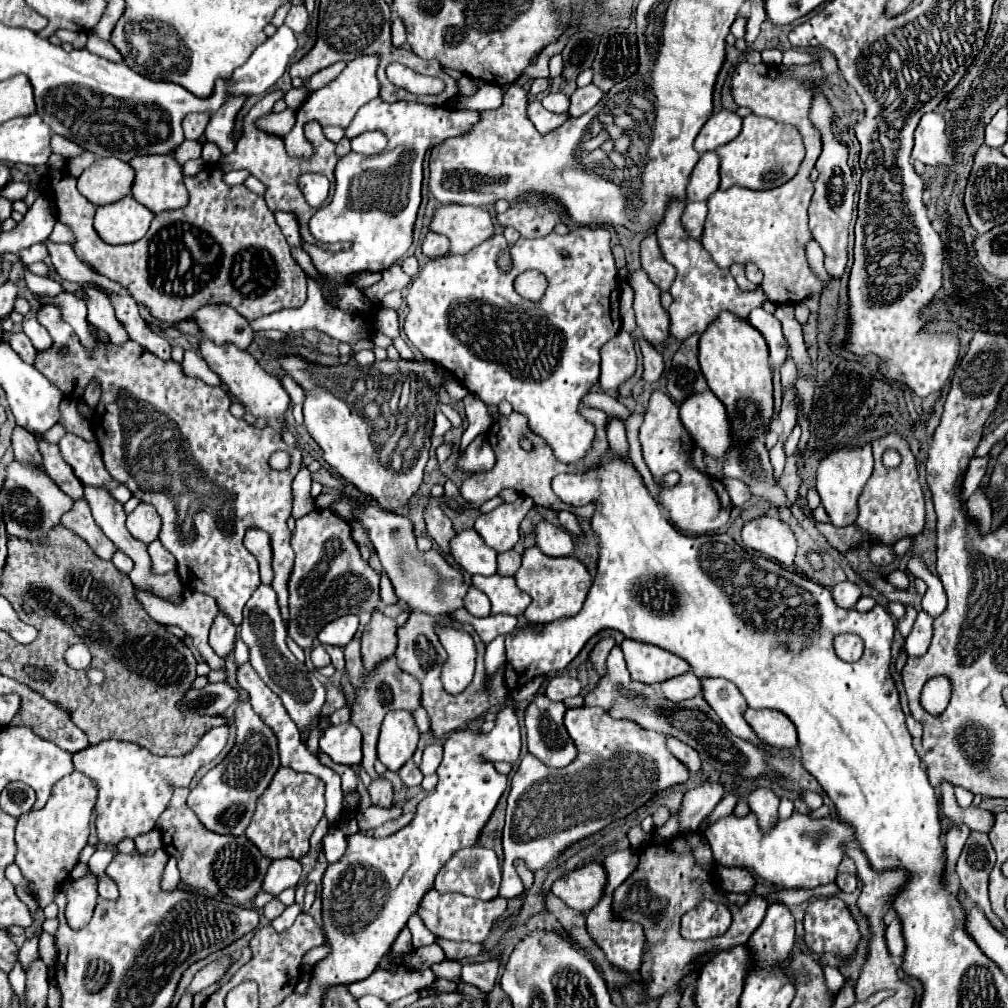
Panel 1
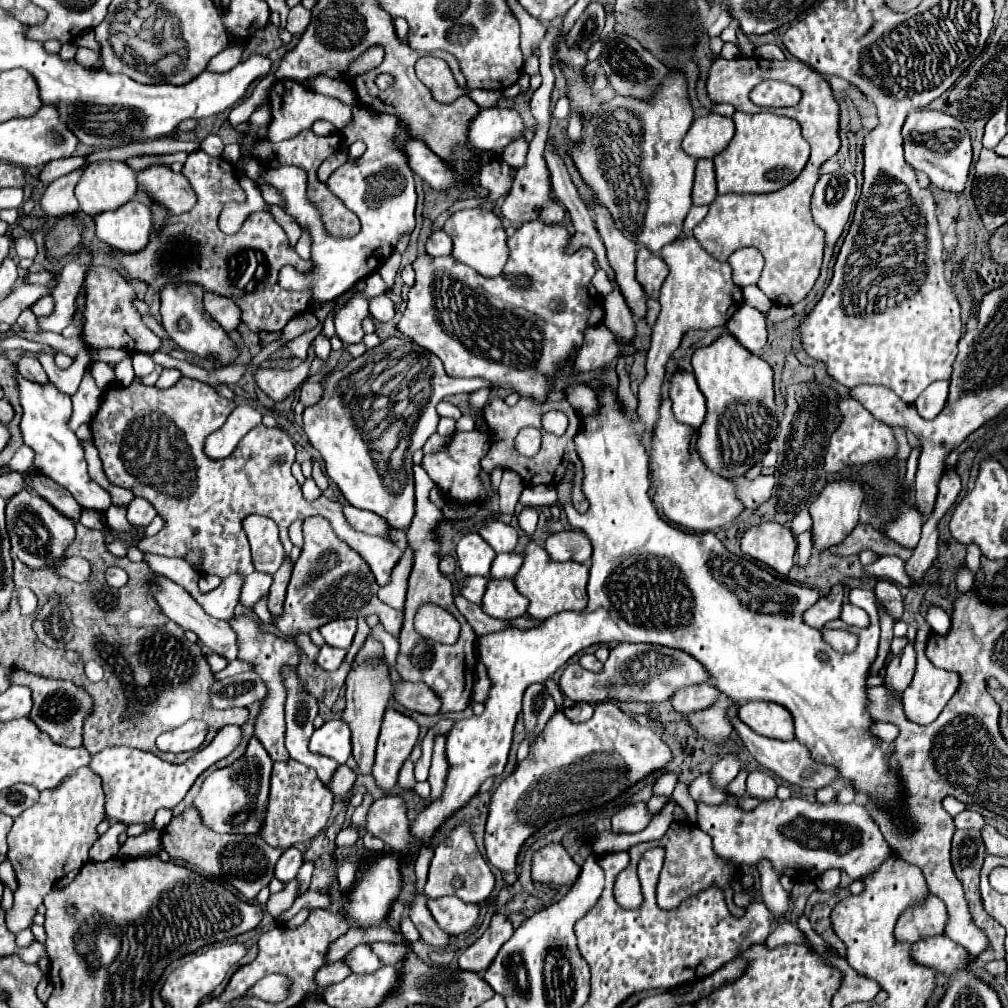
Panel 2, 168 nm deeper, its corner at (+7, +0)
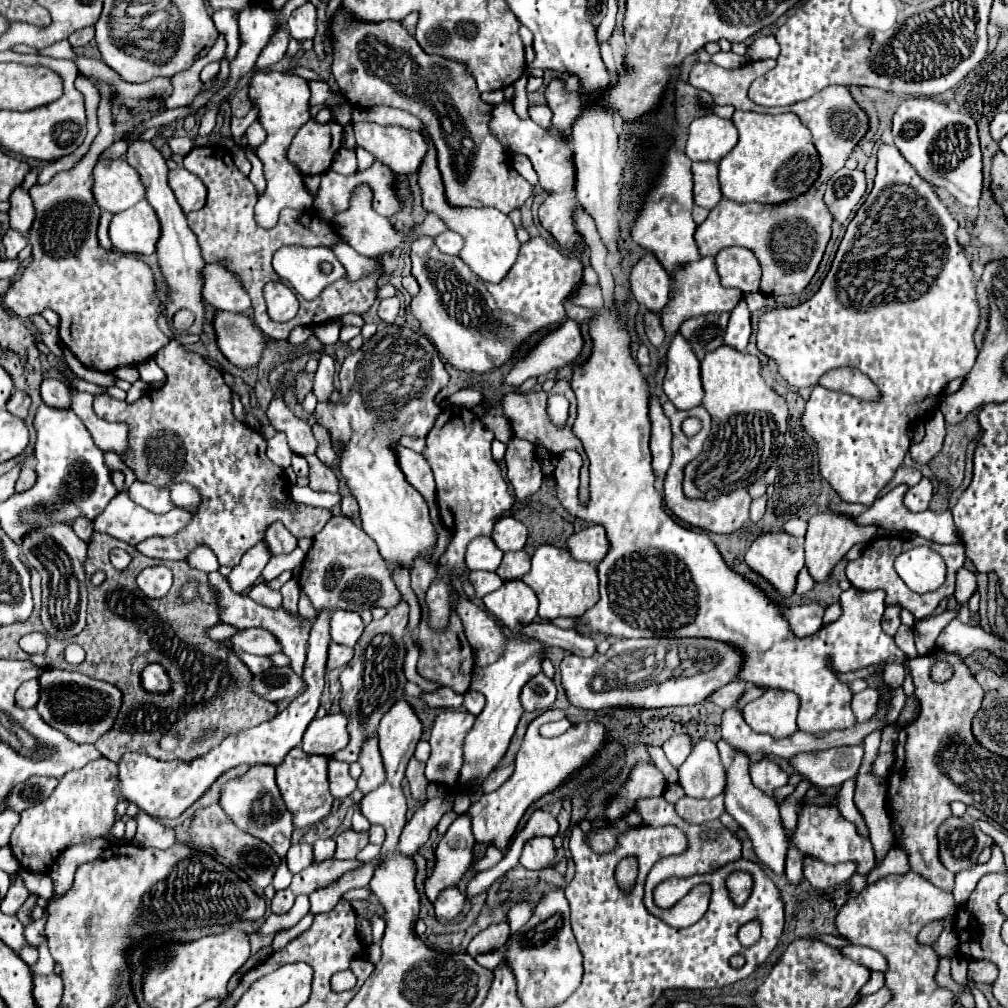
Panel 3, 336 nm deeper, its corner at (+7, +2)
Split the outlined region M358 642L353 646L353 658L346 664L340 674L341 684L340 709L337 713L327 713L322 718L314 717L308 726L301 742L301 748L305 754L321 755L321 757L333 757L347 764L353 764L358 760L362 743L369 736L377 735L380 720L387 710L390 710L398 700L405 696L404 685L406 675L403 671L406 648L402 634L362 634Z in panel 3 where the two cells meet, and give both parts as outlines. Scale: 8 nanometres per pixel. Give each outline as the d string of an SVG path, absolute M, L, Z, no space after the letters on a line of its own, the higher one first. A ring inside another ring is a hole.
M362 634L358 642L353 646L353 658L346 664L344 671L340 674L339 681L341 684L340 709L341 714L348 720L347 729L349 733L349 742L346 748L335 752L333 758L341 760L347 764L353 764L358 760L362 743L369 736L377 735L377 729L380 720L387 710L390 710L398 700L405 696L404 685L406 685L406 675L403 671L406 648L404 636L402 634Z
M327 713L322 718L314 717L301 742L305 754L333 757L335 752L346 748L349 742L348 720L341 714Z

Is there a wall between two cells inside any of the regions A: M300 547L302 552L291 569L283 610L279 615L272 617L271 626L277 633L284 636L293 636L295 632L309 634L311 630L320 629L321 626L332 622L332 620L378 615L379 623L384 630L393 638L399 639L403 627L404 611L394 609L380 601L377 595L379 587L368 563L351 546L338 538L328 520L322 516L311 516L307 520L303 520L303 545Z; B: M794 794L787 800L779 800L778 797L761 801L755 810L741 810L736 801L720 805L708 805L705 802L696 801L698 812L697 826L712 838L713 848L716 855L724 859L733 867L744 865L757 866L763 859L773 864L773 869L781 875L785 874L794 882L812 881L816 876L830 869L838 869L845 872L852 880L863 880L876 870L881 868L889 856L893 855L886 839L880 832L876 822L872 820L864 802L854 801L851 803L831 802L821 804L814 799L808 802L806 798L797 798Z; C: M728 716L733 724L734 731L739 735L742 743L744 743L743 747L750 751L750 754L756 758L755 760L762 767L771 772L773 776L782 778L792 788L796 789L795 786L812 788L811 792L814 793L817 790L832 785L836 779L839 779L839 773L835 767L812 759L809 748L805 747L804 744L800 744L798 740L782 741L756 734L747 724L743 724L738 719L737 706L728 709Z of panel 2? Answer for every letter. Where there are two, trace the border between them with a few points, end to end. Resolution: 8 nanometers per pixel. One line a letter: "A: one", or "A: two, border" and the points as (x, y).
A: one
B: one
C: one

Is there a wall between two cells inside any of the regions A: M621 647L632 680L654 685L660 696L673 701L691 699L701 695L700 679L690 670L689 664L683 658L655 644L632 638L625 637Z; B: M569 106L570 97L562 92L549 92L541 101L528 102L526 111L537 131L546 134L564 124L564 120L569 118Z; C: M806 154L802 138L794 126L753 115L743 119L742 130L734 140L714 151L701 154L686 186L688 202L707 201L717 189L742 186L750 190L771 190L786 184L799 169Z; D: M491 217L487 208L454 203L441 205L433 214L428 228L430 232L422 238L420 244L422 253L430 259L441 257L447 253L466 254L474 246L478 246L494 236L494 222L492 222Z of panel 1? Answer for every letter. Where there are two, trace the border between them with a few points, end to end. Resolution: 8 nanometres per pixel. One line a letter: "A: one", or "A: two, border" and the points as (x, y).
A: two, border (689, 669), (672, 678), (667, 678), (655, 686)
B: two, border (540, 101), (550, 111), (567, 111)
C: two, border (714, 151), (719, 160), (719, 188)
D: two, border (430, 231), (435, 231), (448, 239), (448, 249), (450, 252)

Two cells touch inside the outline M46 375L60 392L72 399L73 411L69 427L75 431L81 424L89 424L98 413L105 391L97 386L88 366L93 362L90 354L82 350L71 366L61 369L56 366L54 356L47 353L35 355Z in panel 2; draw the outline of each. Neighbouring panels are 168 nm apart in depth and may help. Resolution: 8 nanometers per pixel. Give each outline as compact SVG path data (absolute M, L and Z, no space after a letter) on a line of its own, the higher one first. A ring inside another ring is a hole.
M82 350L78 354L76 362L72 362L71 366L66 369L61 369L56 366L52 354L39 353L35 355L35 358L40 362L46 375L48 375L50 383L58 388L60 392L70 397L76 394L81 380L83 380L85 369L93 362L90 354L86 350Z
M89 368L85 369L83 380L74 396L71 396L73 411L69 427L75 431L81 424L89 424L98 413L105 391L94 382Z

